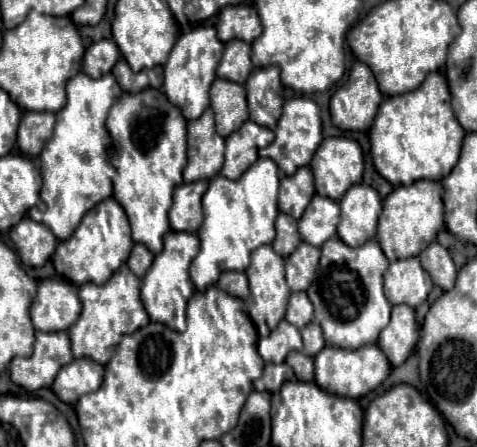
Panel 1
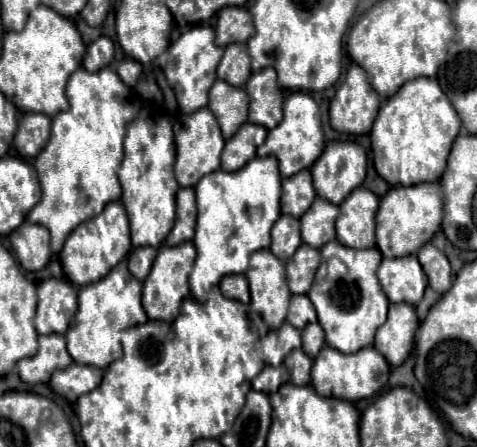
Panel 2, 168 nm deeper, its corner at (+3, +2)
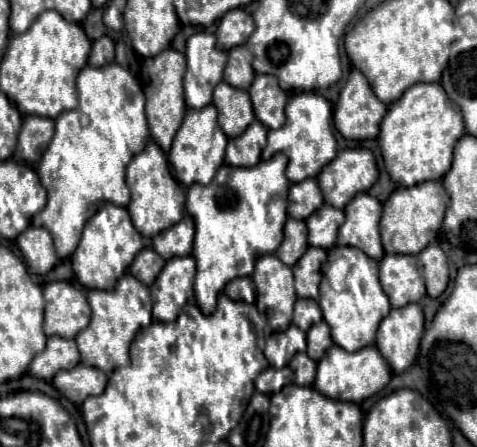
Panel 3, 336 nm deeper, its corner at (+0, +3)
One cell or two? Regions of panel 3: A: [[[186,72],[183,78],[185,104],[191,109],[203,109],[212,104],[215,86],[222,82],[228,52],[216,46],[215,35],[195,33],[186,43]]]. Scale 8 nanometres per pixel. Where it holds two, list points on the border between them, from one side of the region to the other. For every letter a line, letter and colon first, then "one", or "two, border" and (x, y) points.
A: one

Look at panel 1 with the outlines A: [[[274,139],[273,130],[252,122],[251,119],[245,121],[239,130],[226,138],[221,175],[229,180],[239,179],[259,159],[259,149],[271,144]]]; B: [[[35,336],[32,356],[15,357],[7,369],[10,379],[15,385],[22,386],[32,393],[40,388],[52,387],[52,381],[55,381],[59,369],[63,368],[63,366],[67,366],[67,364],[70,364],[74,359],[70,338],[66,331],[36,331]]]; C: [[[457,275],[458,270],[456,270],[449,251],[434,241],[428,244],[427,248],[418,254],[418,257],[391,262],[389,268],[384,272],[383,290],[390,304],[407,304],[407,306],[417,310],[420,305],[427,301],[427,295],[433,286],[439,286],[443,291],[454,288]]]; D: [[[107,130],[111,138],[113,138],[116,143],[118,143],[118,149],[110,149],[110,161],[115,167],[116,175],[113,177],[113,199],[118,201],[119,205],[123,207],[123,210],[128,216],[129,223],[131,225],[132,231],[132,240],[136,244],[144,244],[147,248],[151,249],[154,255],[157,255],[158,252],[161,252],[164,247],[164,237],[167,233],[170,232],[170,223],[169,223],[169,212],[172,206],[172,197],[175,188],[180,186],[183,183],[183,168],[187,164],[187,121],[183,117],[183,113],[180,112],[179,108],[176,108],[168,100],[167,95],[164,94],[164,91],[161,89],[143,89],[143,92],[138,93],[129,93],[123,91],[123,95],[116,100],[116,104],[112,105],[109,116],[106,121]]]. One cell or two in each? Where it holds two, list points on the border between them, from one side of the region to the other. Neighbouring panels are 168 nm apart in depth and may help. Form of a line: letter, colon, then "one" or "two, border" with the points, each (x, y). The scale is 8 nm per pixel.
A: one
B: one
C: two, border (418, 256), (420, 264), (429, 275), (433, 285)
D: one

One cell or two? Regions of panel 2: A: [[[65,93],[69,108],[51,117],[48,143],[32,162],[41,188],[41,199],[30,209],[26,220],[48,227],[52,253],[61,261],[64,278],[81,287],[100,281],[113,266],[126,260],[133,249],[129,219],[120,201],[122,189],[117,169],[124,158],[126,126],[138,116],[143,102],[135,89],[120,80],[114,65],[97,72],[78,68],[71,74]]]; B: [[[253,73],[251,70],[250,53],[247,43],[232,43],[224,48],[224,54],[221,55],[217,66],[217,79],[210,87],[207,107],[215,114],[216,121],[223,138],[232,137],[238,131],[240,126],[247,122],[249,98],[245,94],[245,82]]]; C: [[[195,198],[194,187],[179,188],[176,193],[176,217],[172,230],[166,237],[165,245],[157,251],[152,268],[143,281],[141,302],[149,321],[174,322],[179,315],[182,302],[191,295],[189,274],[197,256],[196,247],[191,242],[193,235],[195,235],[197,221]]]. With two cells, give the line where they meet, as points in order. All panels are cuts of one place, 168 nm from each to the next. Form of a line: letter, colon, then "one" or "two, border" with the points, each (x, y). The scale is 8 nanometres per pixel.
A: two, border (119, 201), (112, 200), (99, 213), (82, 221), (67, 236), (57, 256)
B: two, border (217, 79), (221, 78), (243, 88)
C: two, border (190, 241), (178, 242), (175, 245), (165, 245)

